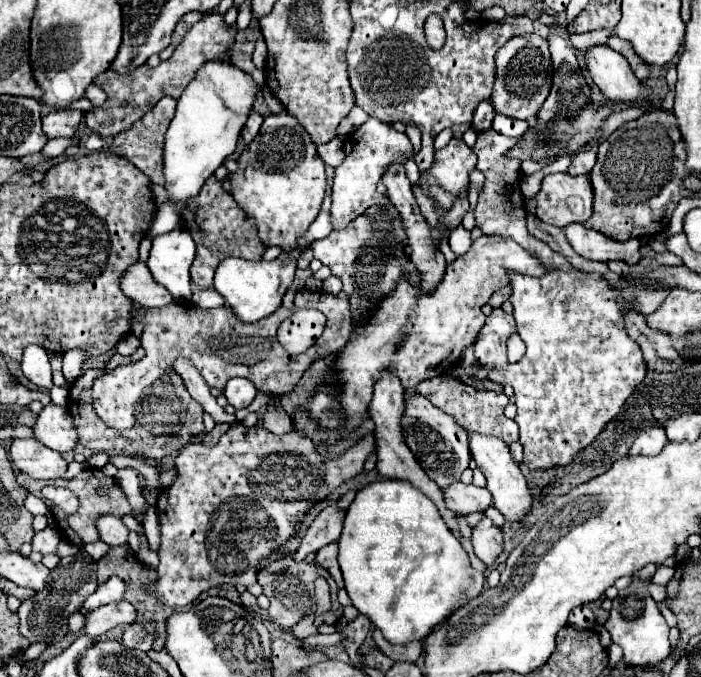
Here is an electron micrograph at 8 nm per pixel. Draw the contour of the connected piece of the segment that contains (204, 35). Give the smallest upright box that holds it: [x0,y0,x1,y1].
[85,14,237,138]

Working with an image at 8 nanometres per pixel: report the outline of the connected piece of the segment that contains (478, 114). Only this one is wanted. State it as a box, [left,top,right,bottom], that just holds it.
[473,100,495,130]

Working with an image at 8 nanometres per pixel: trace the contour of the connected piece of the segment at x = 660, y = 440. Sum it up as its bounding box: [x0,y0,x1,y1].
[629,426,669,456]

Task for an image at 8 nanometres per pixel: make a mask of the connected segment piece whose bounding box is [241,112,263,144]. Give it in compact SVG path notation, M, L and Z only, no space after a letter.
M251 112L251 114L249 114L249 120L247 120L245 128L243 128L243 134L241 134L243 140L245 140L245 144L251 144L251 140L257 136L261 124L263 124L263 118L261 118L257 112Z

